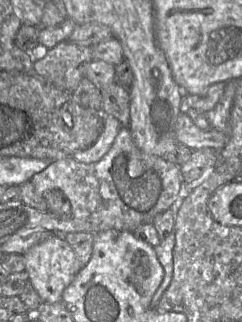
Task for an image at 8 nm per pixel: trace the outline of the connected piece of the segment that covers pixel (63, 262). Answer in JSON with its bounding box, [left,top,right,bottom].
[25,234,80,303]

